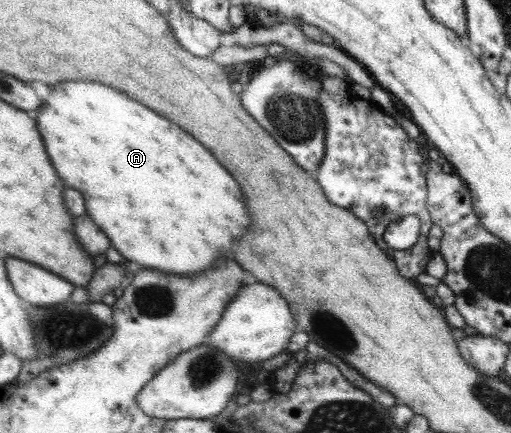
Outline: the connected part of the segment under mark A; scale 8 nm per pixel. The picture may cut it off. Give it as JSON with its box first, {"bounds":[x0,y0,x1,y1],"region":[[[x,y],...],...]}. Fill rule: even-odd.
{"bounds":[34,82,247,275],"region":[[[97,82],[55,84],[43,106],[47,108],[37,109],[34,121],[59,180],[67,188],[81,192],[87,216],[101,228],[123,260],[133,267],[192,275],[206,271],[219,259],[231,259],[231,242],[247,226],[243,200],[233,178],[199,142],[149,108],[129,100],[123,92]]]}

